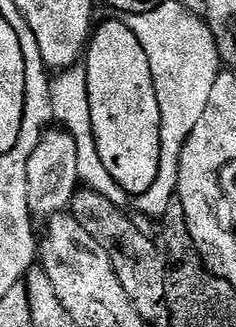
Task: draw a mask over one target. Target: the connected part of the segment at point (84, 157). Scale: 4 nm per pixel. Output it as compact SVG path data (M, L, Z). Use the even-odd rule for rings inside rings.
M77 64L71 66L69 70L59 71L50 81L50 104L52 105L53 119L70 136L74 136L74 144L78 146L78 176L81 183L87 189L98 192L98 196L104 196L115 206L123 207L124 201L129 201L130 195L122 189L106 172L106 164L96 151L96 141L92 131L92 121L90 120L90 92L88 91L88 68L87 65Z

